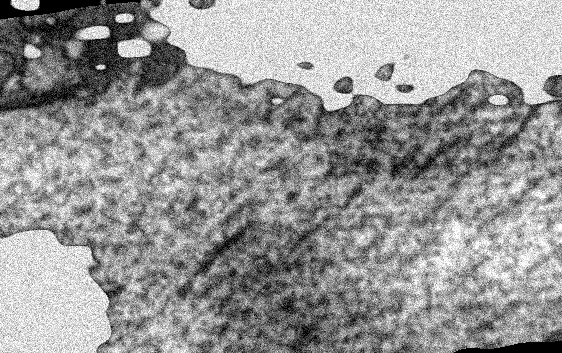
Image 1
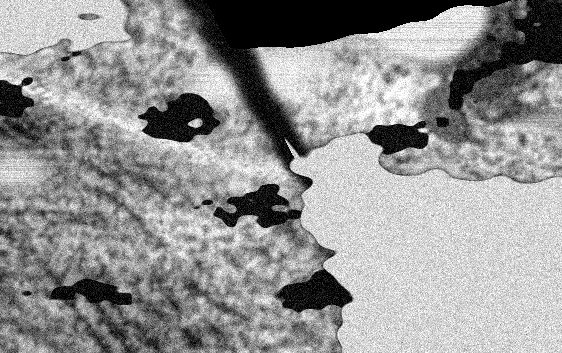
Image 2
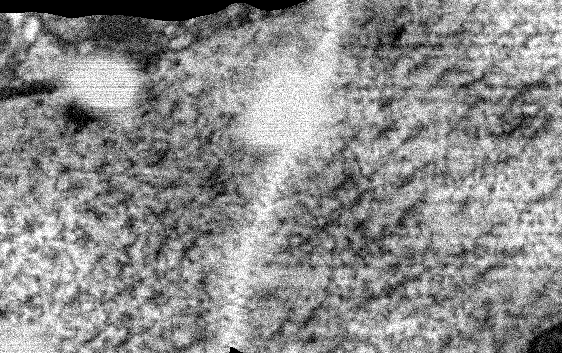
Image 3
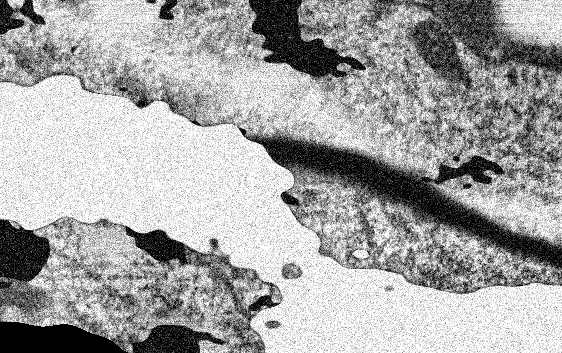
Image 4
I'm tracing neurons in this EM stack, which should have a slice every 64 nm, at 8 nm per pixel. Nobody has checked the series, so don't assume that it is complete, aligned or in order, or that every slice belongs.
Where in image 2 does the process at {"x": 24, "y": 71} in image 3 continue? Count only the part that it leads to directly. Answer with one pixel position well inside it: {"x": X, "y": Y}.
{"x": 549, "y": 88}

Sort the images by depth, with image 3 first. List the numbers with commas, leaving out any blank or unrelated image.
3, 2, 4, 1

